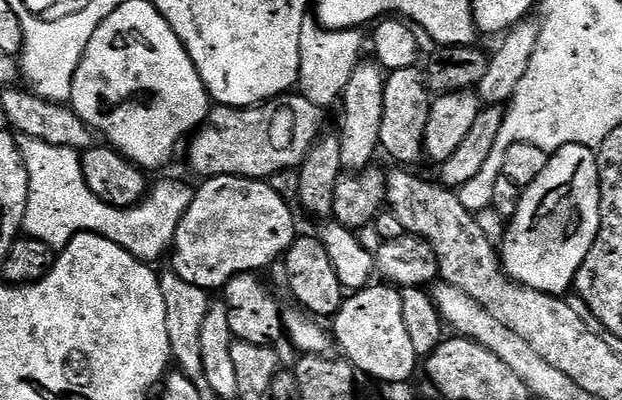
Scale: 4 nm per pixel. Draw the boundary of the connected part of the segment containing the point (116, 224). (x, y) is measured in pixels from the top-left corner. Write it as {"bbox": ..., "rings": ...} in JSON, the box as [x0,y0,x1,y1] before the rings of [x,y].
{"bbox":[17,134,193,264],"rings":[[[26,134],[17,138],[17,147],[29,177],[29,199],[23,227],[28,237],[43,240],[54,248],[63,248],[76,234],[98,234],[119,244],[141,262],[150,264],[156,263],[156,258],[172,247],[179,222],[191,206],[193,186],[189,187],[177,178],[165,178],[136,206],[112,206],[87,188],[78,151],[47,144]]]}

